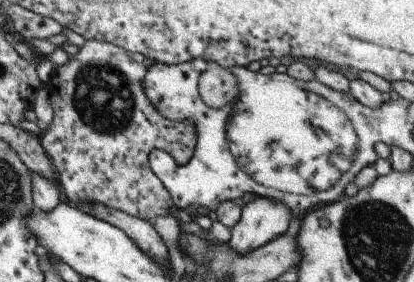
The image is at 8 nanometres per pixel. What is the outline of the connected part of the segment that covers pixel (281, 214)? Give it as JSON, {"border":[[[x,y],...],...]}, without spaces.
{"border":[[[255,196],[242,205],[241,215],[230,230],[227,245],[236,252],[247,253],[283,235],[292,219],[290,211],[271,198]]]}

